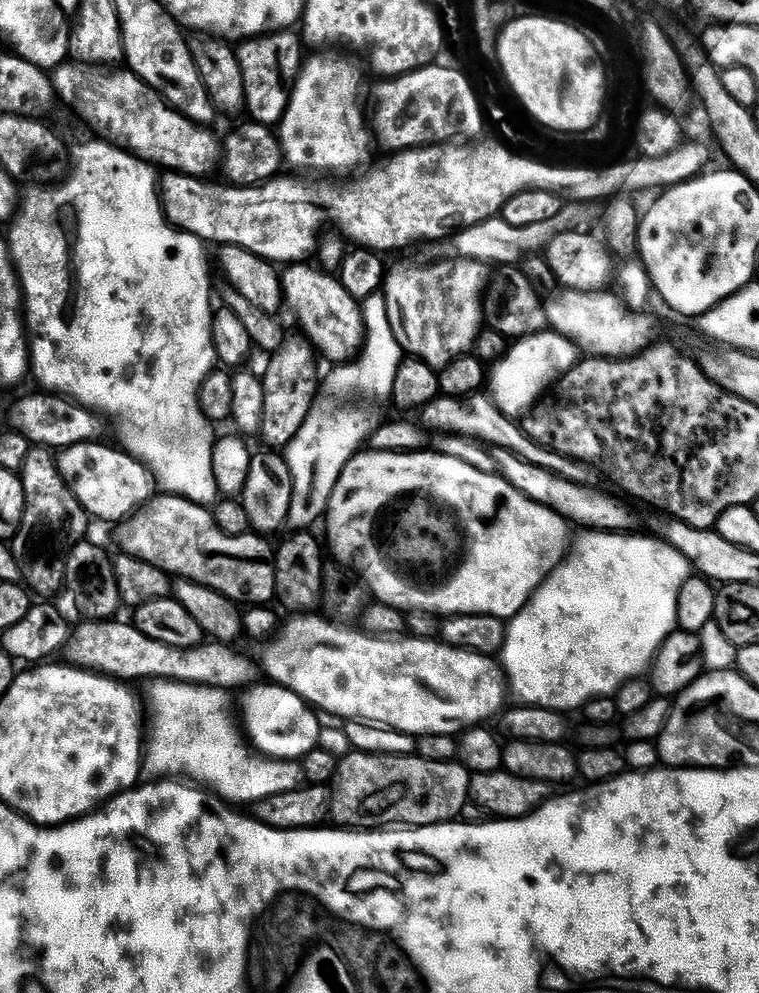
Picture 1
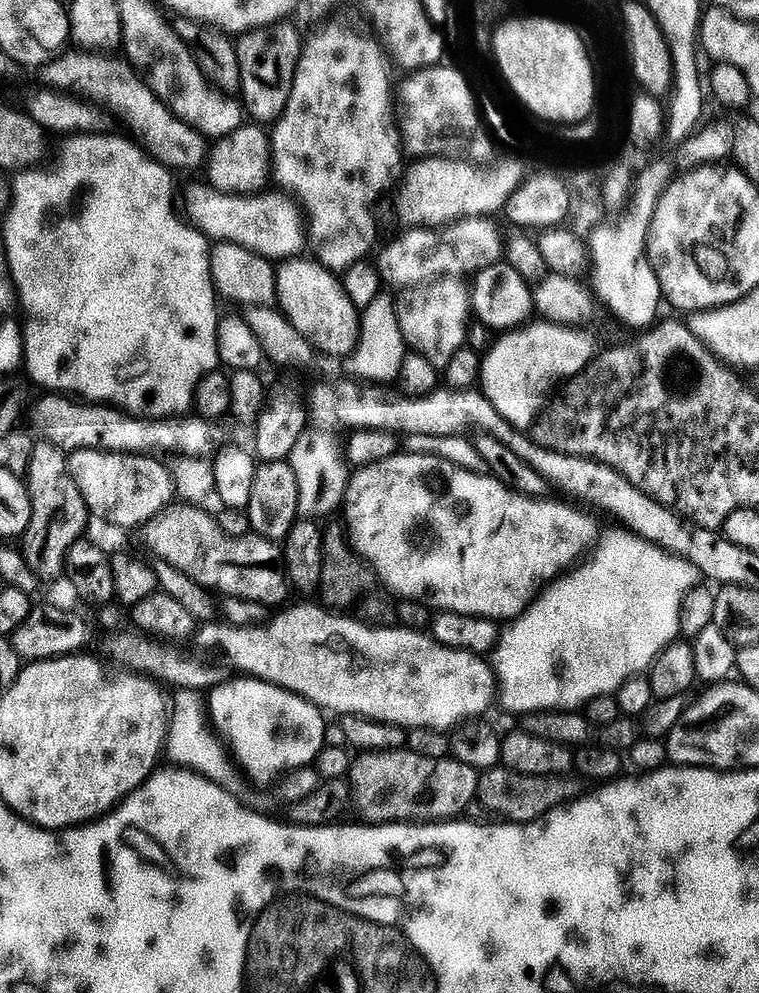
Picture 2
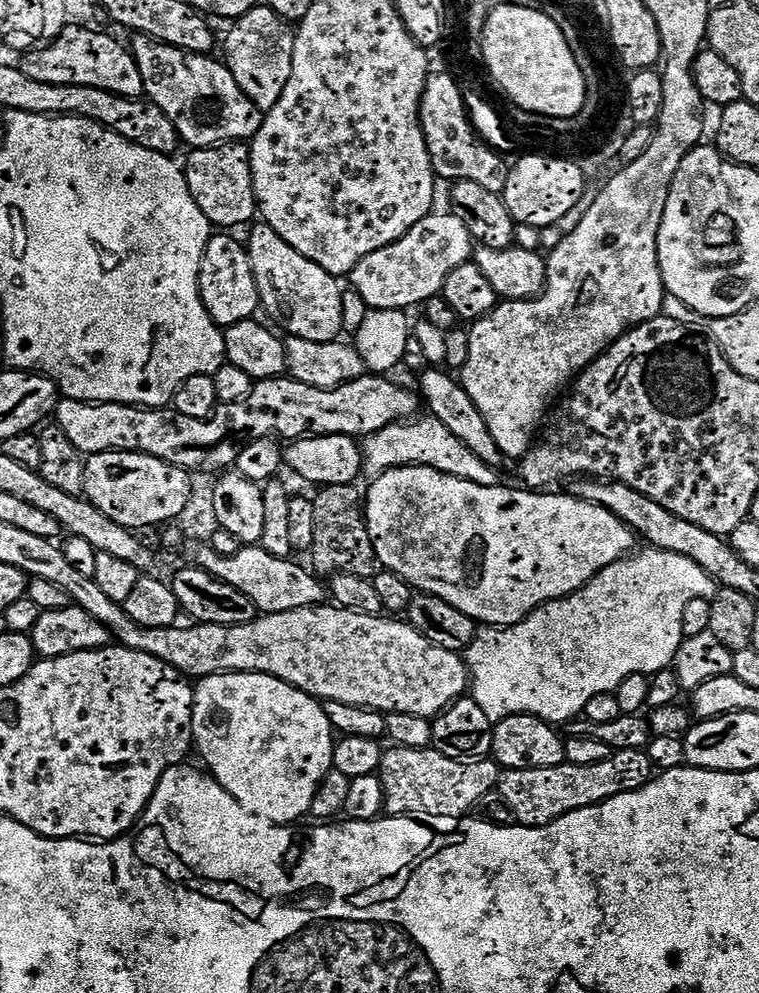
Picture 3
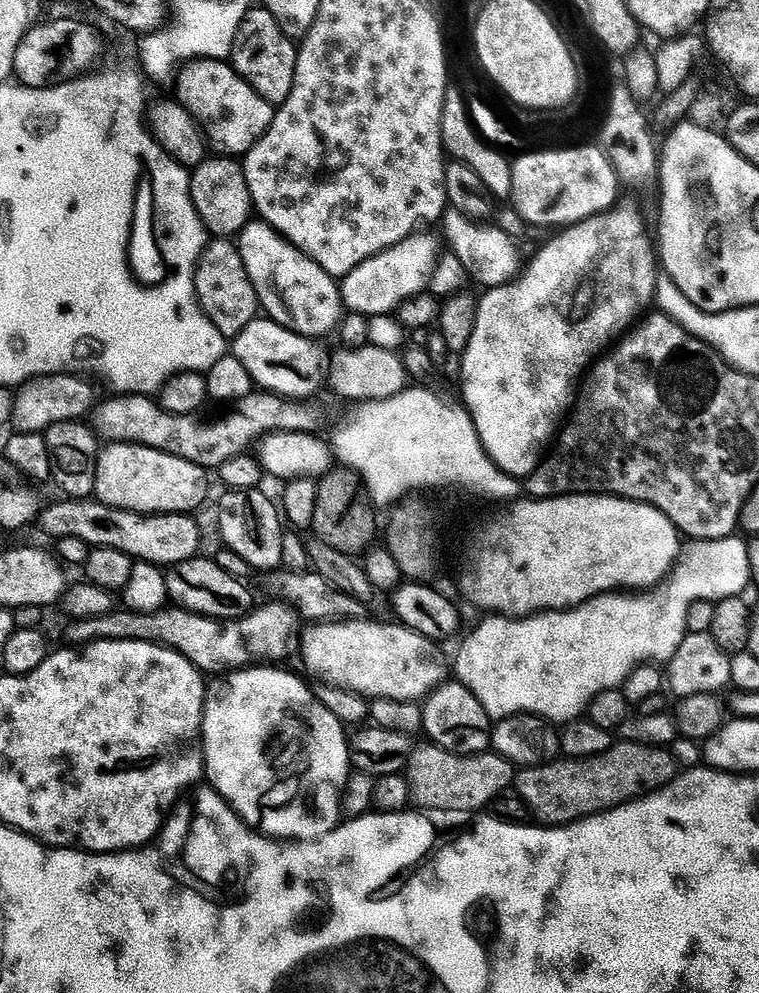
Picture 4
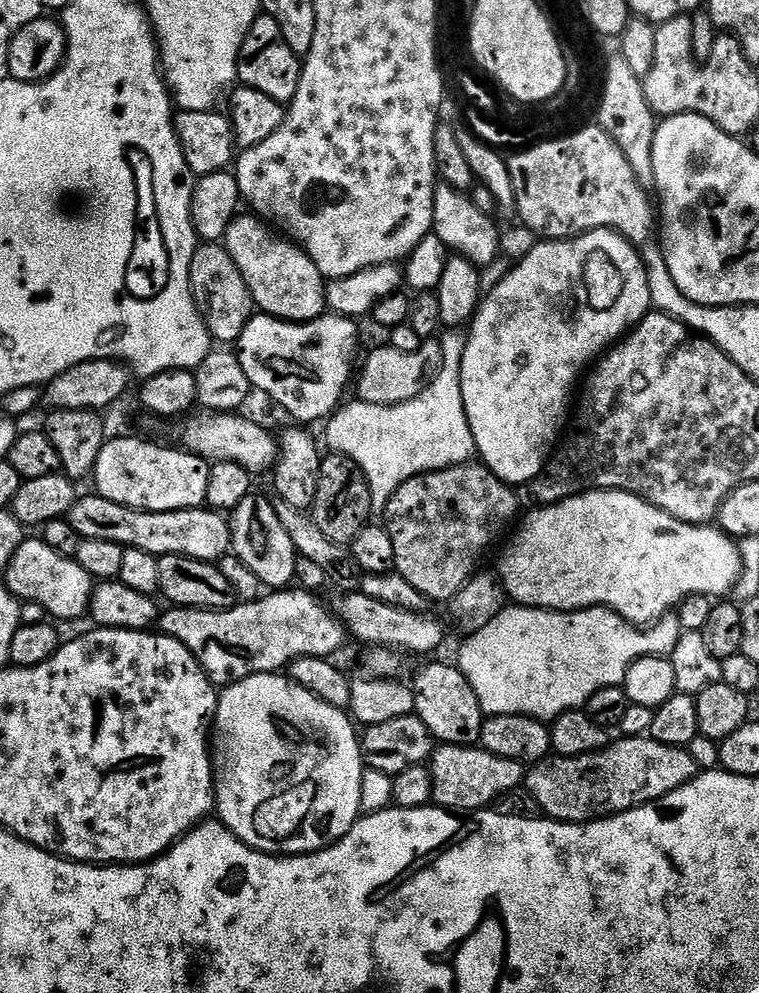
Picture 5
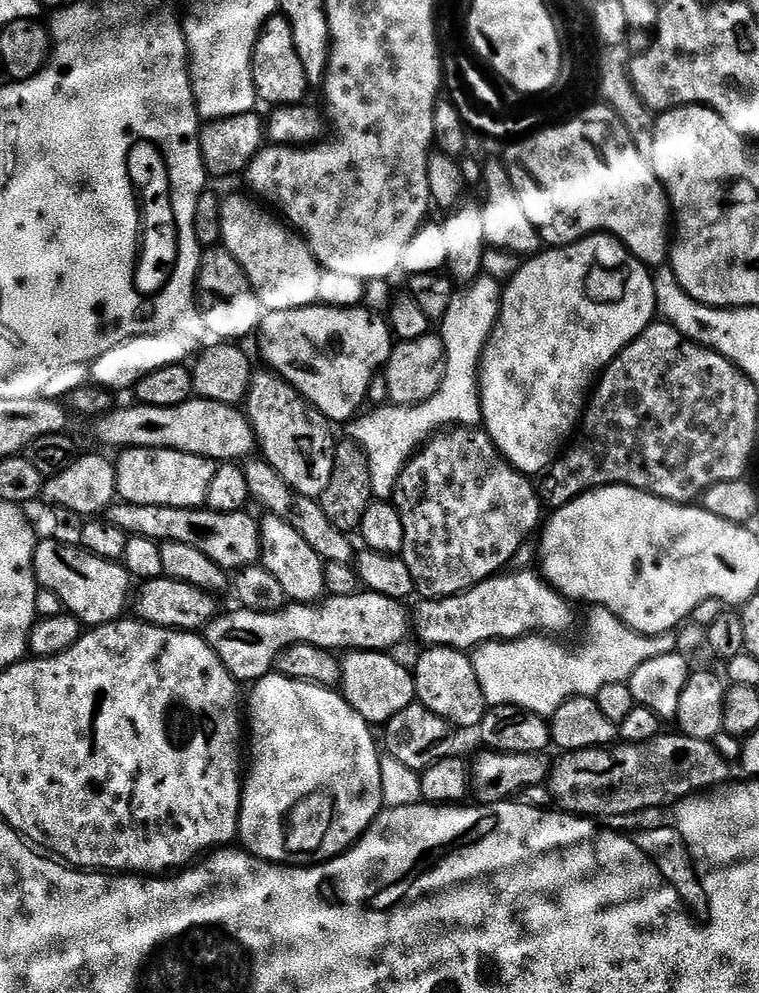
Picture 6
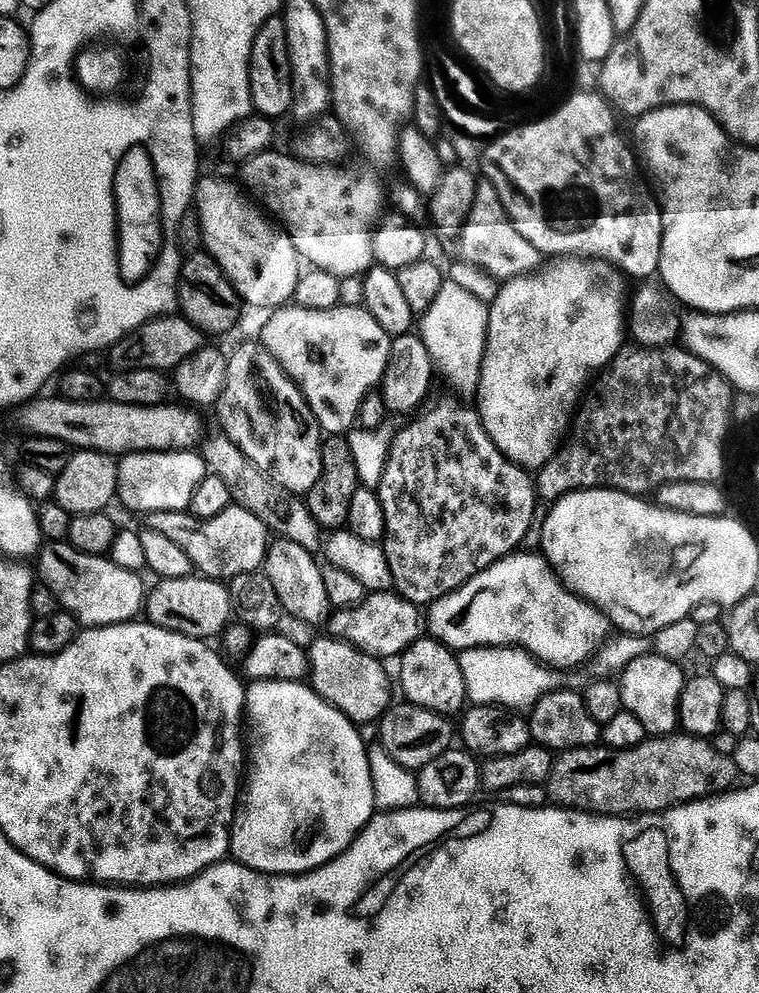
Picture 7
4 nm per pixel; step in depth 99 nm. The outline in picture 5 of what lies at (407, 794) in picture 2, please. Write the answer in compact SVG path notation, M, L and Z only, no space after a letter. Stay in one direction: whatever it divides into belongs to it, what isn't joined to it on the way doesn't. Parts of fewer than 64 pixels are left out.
M440 744L430 761L432 773L432 800L439 807L456 814L476 814L487 809L499 796L523 785L525 765L510 758L498 758L479 746Z

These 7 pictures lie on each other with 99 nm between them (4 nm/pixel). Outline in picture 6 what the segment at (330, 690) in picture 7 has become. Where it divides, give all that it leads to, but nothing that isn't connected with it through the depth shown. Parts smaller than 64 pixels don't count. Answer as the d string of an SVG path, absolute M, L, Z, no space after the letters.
M349 652L339 661L339 691L344 700L369 725L387 724L398 710L406 710L416 700L416 678L404 664L399 664L388 652Z

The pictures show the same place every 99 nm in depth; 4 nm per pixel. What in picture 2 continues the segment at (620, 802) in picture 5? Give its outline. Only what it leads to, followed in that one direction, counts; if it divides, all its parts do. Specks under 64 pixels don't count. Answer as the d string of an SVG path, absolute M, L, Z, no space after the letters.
M503 766L487 769L480 777L478 804L492 812L501 812L505 821L513 824L534 824L543 821L557 808L580 799L586 788L575 775L567 776L527 776L512 772Z

